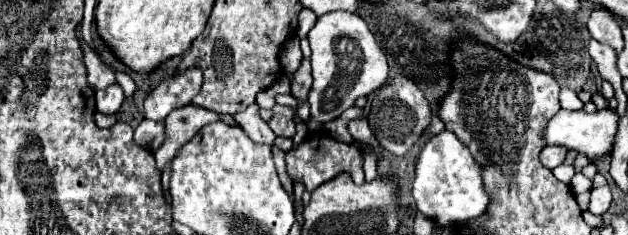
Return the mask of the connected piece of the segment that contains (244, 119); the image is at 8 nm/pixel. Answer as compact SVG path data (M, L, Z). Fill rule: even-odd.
M254 102L254 104L250 104L244 112L236 114L234 120L236 120L236 124L242 126L242 130L246 130L246 134L248 134L250 138L254 138L254 142L272 146L276 134L274 134L274 132L268 128L268 124L260 118L259 110L258 104Z

